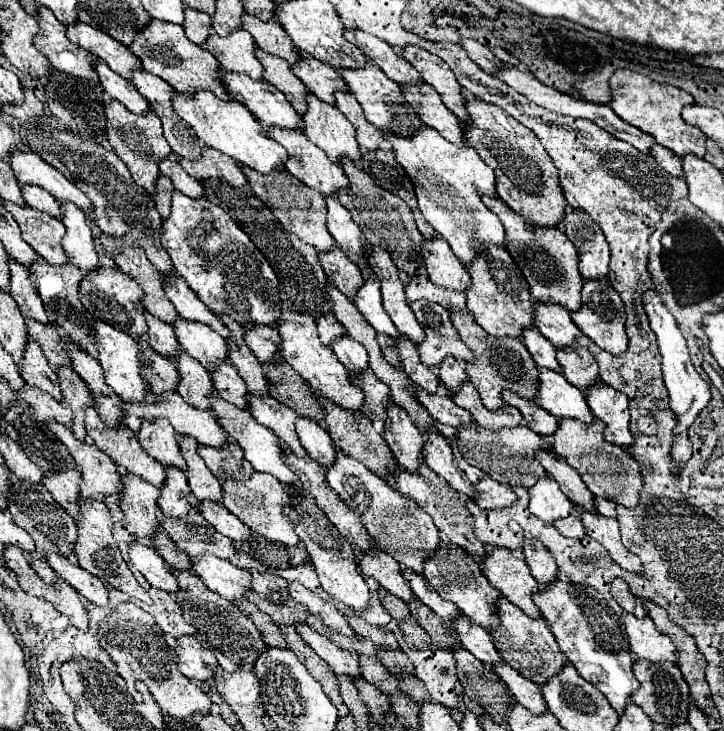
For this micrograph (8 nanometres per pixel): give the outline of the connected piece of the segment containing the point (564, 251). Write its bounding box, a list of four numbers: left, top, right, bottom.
[484,197,584,311]

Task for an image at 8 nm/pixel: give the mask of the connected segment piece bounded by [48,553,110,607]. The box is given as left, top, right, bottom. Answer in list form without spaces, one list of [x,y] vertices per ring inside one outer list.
[[[50,553],[48,555],[48,563],[50,567],[54,567],[54,571],[68,583],[72,585],[82,597],[86,597],[90,603],[98,605],[98,607],[108,607],[110,599],[108,599],[108,587],[94,575],[86,573],[82,567],[72,565],[66,557]]]

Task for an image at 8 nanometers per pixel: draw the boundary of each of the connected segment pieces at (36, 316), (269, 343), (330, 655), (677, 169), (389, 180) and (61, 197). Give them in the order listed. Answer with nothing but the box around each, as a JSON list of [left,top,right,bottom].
[[8,261,48,325],[244,327,280,363],[298,623,362,677],[650,145,682,177],[360,145,436,239],[10,149,94,217]]

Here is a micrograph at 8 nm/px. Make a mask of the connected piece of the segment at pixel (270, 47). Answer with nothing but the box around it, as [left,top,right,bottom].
[242,15,300,65]

